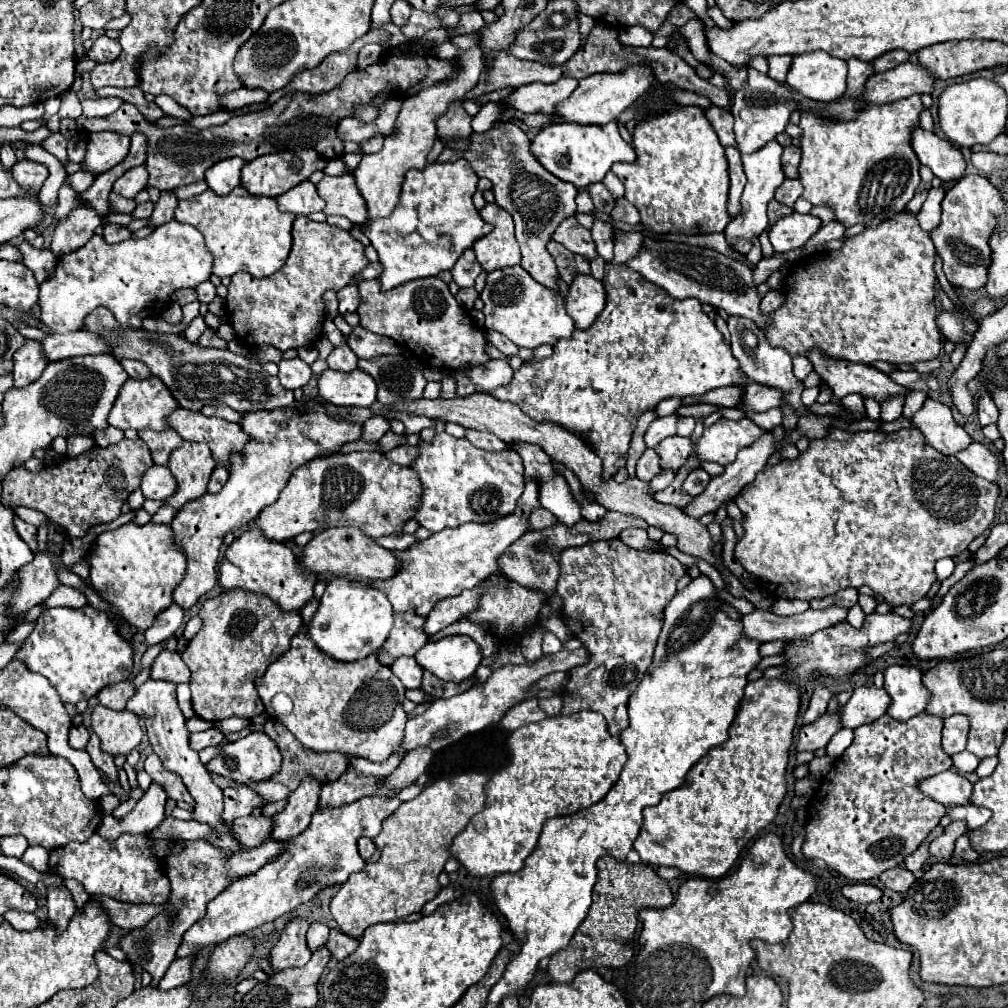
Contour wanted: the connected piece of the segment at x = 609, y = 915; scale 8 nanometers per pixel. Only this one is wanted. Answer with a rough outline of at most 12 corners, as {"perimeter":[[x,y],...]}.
{"perimeter":[[598,859],[592,905],[548,975],[624,967],[638,913],[674,901],[644,863]]}

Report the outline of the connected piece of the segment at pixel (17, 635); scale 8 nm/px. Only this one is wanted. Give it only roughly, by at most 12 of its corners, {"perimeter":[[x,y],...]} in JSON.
{"perimeter":[[34,621],[18,625],[6,643],[22,643],[34,629]]}

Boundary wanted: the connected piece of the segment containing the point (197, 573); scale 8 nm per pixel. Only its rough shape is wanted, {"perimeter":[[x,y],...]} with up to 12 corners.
{"perimeter":[[312,399],[242,417],[220,493],[172,521],[190,609],[218,579],[224,535],[272,505],[290,475],[340,453],[362,423]]}

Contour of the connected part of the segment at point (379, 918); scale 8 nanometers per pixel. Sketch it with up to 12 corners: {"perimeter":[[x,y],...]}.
{"perimeter":[[488,773],[438,779],[330,903],[344,933],[418,913]]}

